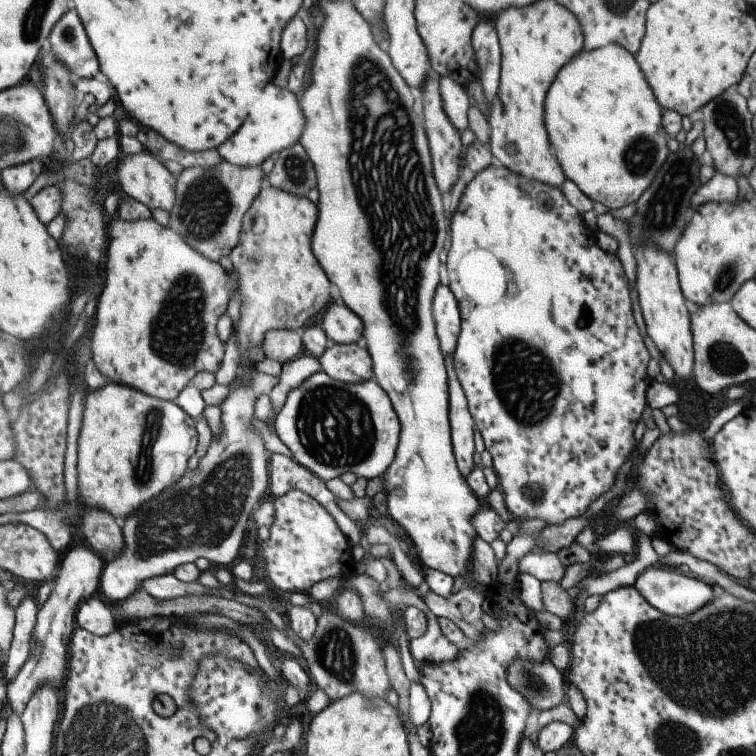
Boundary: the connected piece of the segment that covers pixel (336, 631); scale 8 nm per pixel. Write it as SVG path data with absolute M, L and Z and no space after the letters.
M321 613L316 620L314 634L309 639L299 639L293 634L286 623L286 630L282 631L299 647L304 654L305 669L310 679L313 679L317 689L323 690L329 703L352 693L375 699L385 698L385 694L392 688L386 674L385 662L373 634L359 626L346 622L336 613Z

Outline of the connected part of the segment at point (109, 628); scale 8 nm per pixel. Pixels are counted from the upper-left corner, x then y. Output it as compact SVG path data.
M89 598L83 602L74 615L74 622L78 629L85 630L91 635L105 637L114 632L117 622L114 621L111 613L105 604L97 598Z

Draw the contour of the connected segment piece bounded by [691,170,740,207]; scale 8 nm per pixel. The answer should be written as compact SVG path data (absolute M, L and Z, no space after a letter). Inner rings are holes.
M714 170L712 178L693 194L691 207L705 202L737 204L739 201L736 181Z

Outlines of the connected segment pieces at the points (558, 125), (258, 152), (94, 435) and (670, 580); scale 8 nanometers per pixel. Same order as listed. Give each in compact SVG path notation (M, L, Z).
M616 43L591 51L581 50L557 72L557 78L545 94L545 130L549 134L551 154L565 179L577 185L590 201L607 207L609 212L635 203L668 156L666 143L669 137L661 126L659 114L661 112L634 62L634 56Z
M267 84L263 88L263 94L259 96L259 100L249 108L245 121L216 150L221 159L228 161L231 165L240 168L259 167L271 154L278 154L281 150L298 143L304 127L305 118L298 97L289 90L281 90L273 84Z
M106 381L105 386L97 391L87 393L84 398L82 407L82 420L79 436L77 438L77 501L78 512L83 511L102 511L109 514L113 519L121 522L127 519L134 511L139 509L141 504L152 500L163 493L167 488L176 485L177 480L185 475L188 459L195 454L197 436L194 428L194 420L191 416L185 414L179 406L176 406L173 401L163 401L157 398L152 398L116 383Z
M651 565L643 573L640 573L632 585L634 590L658 612L665 615L687 615L707 605L714 598L711 585L698 578L688 578L689 575L679 574L667 568L657 568Z

